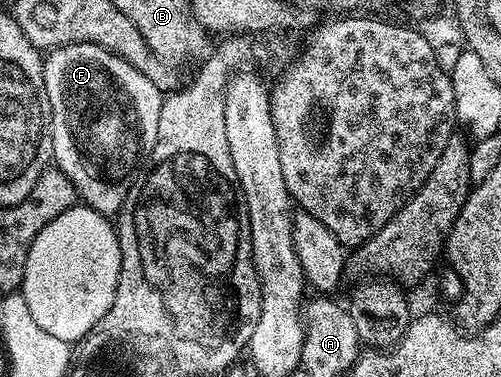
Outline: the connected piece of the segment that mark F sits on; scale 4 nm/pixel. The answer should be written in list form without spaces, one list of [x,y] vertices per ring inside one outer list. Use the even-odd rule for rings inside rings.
[[[70,43],[57,49],[47,50],[44,57],[44,82],[46,83],[46,95],[50,99],[52,108],[52,160],[55,168],[61,169],[67,175],[70,183],[76,189],[77,198],[88,208],[105,215],[119,214],[133,181],[136,180],[149,155],[154,151],[154,143],[158,139],[158,115],[164,102],[162,91],[158,87],[154,87],[154,83],[150,83],[150,79],[146,75],[142,75],[142,71],[130,67],[130,63],[126,63],[126,59],[122,59],[116,53],[111,53],[108,49],[103,49],[101,45],[94,43]]]

